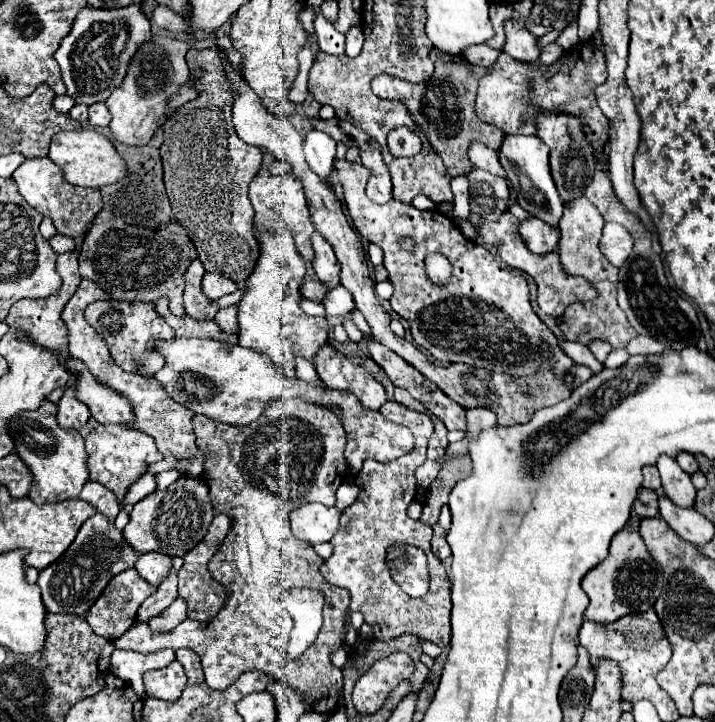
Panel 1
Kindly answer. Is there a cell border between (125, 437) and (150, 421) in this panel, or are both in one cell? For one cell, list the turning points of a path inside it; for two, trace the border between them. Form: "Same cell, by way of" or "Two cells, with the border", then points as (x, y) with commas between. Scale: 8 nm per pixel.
Two cells, with the border (127, 425), (130, 428), (135, 428), (152, 436), (155, 440), (156, 448), (161, 452), (161, 460), (151, 463), (147, 467), (146, 473)

